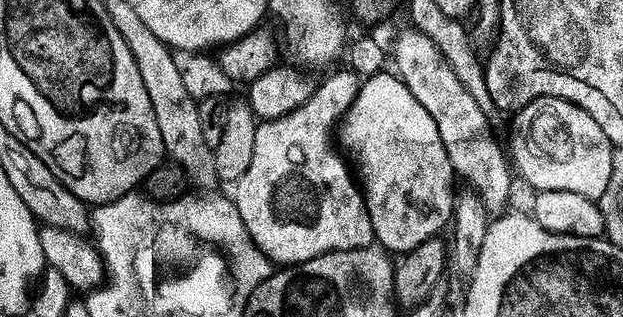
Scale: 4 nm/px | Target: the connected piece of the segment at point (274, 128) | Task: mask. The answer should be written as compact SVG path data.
M352 68L338 69L334 70L336 73L332 77L316 84L313 95L305 99L297 111L289 111L289 115L281 115L281 119L258 122L253 159L239 181L233 185L233 200L241 215L241 223L245 223L245 231L249 231L253 243L267 256L268 261L279 267L299 265L317 255L333 251L349 251L376 244L373 223L369 219L360 186L348 162L340 156L333 144L333 130L357 99L361 84L360 75Z

